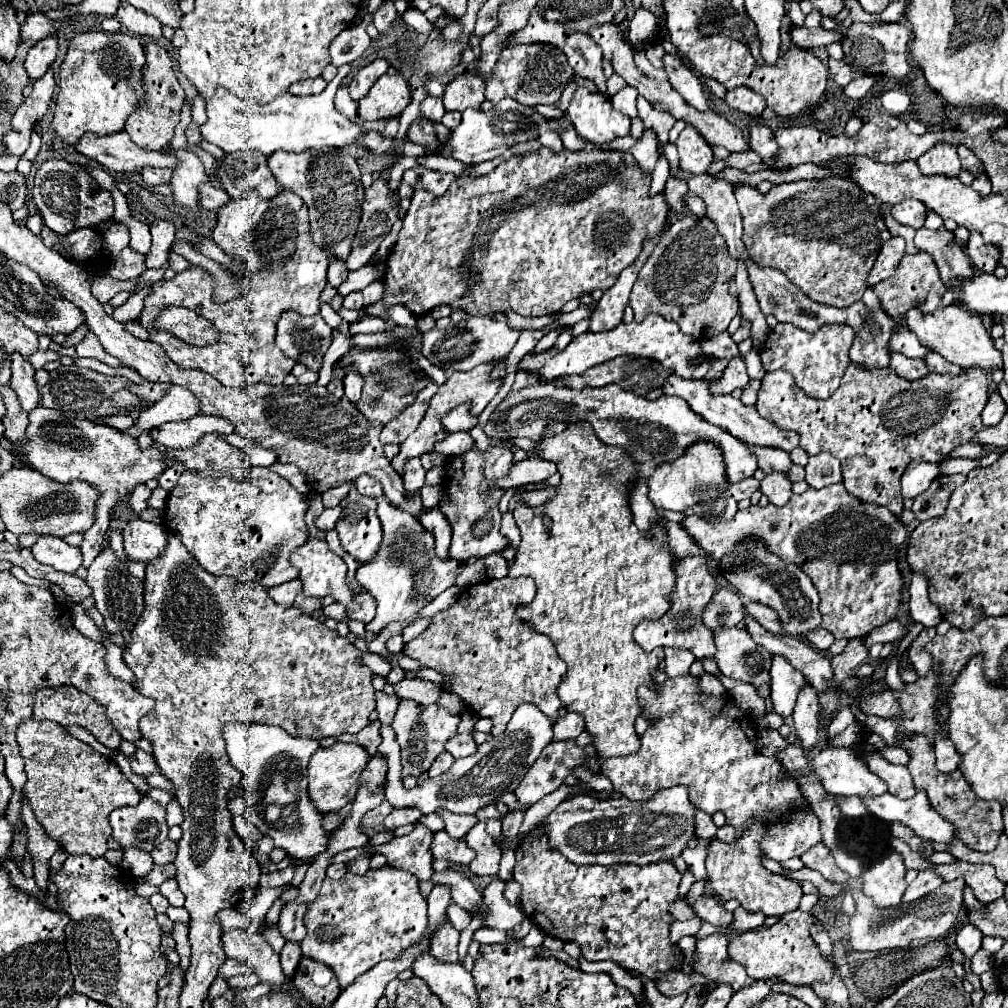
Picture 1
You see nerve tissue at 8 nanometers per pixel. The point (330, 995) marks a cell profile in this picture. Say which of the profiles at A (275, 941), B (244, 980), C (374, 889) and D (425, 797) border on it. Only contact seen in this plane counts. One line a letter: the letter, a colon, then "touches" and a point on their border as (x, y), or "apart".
A: apart
B: apart
C: touches (326, 966)
D: apart

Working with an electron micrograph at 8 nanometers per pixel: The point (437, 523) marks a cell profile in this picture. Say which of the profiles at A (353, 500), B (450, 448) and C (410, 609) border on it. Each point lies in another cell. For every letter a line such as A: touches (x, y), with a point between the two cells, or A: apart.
A: apart
B: apart
C: touches (434, 538)

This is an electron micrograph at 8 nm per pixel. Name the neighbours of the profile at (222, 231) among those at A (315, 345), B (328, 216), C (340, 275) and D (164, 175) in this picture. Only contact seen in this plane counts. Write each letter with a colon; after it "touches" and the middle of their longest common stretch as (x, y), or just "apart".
A: touches (276, 327)
B: touches (309, 218)
C: touches (327, 268)
D: apart

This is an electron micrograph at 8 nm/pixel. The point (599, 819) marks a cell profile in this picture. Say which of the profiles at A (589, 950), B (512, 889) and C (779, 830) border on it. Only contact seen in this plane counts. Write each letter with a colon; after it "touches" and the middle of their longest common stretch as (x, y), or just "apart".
A: touches (597, 864)
B: apart
C: touches (660, 791)

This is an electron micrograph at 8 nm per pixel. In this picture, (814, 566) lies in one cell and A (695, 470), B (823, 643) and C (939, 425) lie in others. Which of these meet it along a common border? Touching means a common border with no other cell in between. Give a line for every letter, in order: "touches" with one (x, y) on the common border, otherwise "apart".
A: touches (708, 521)
B: touches (828, 631)
C: touches (867, 502)

